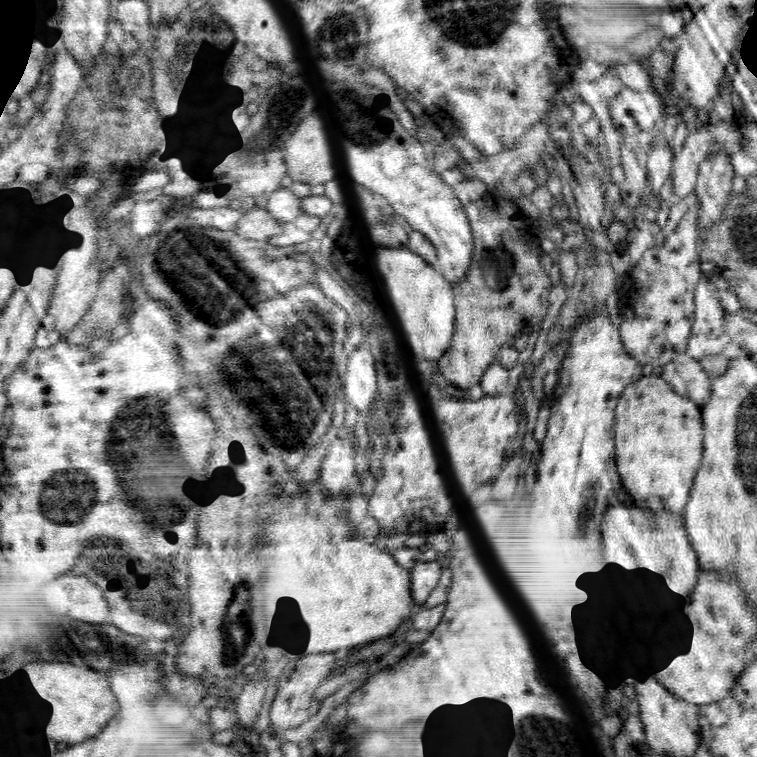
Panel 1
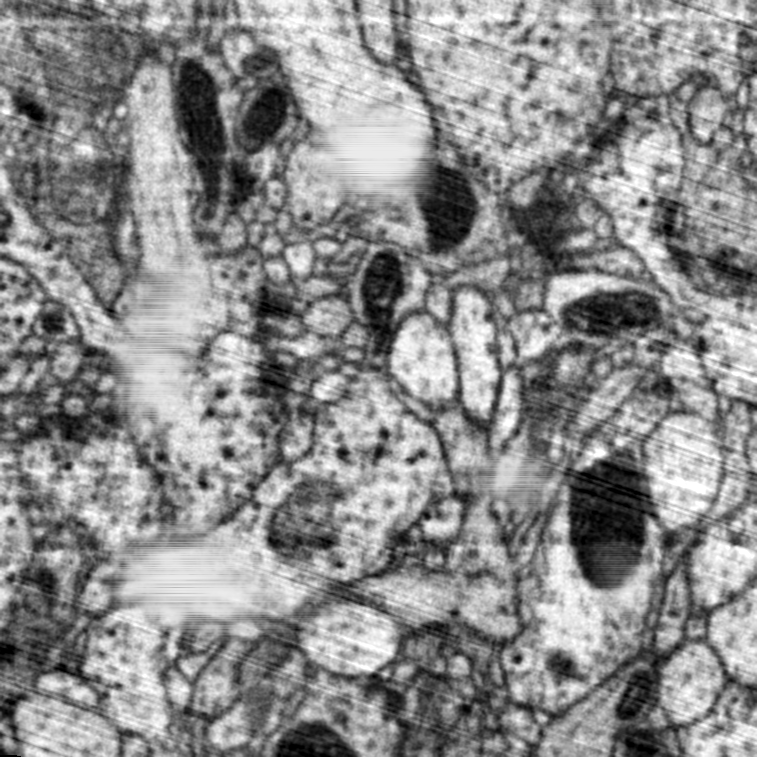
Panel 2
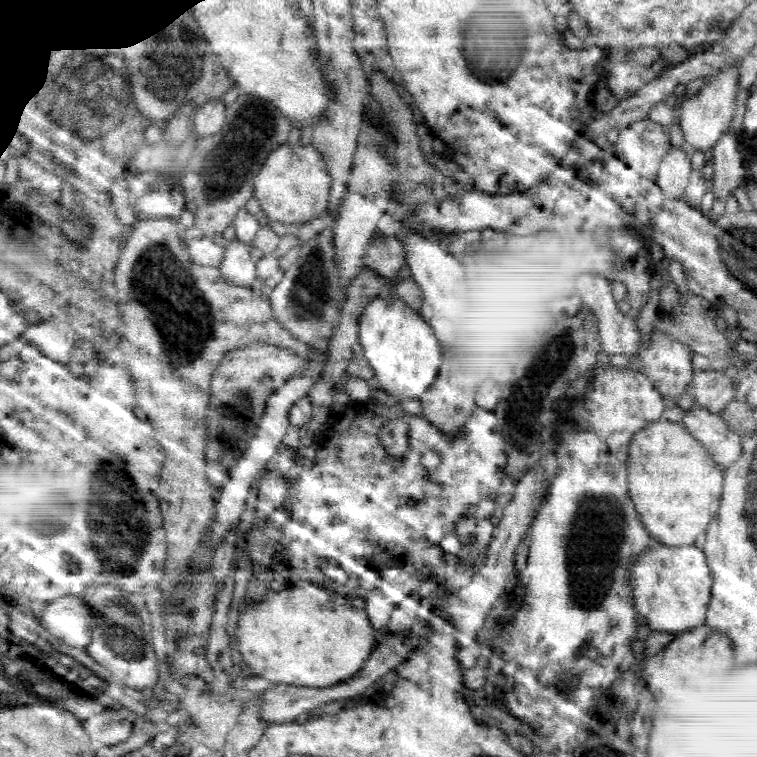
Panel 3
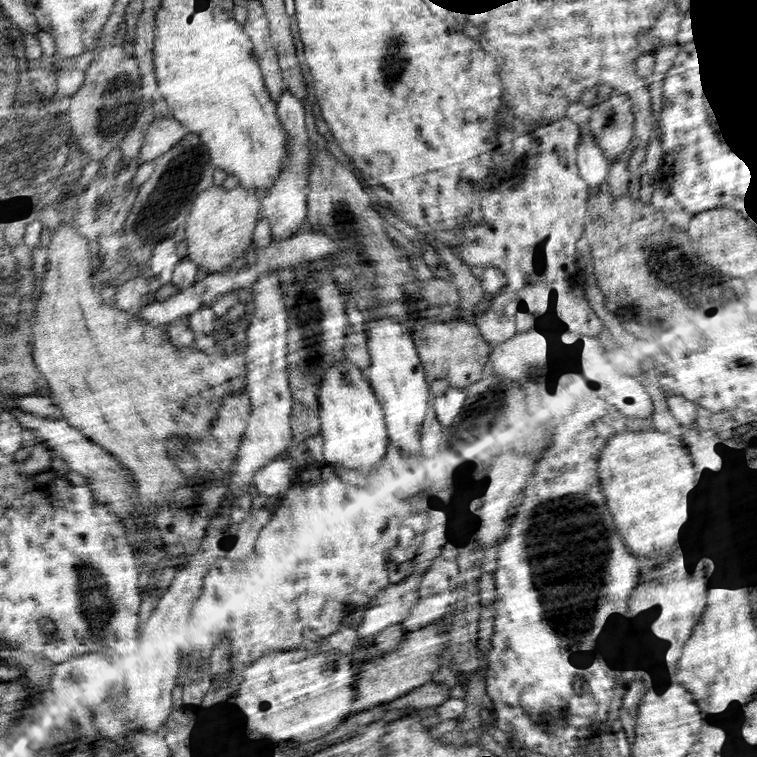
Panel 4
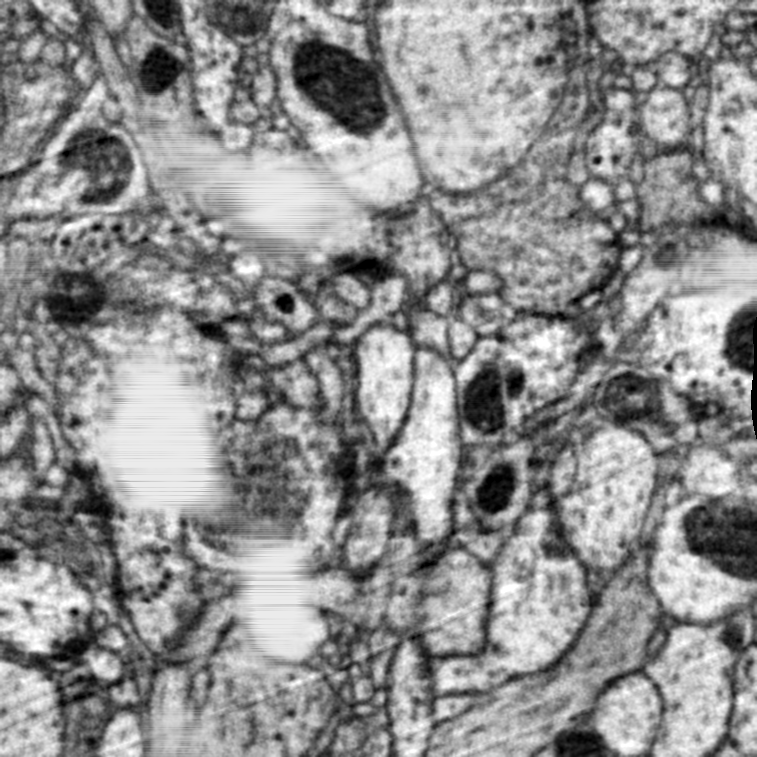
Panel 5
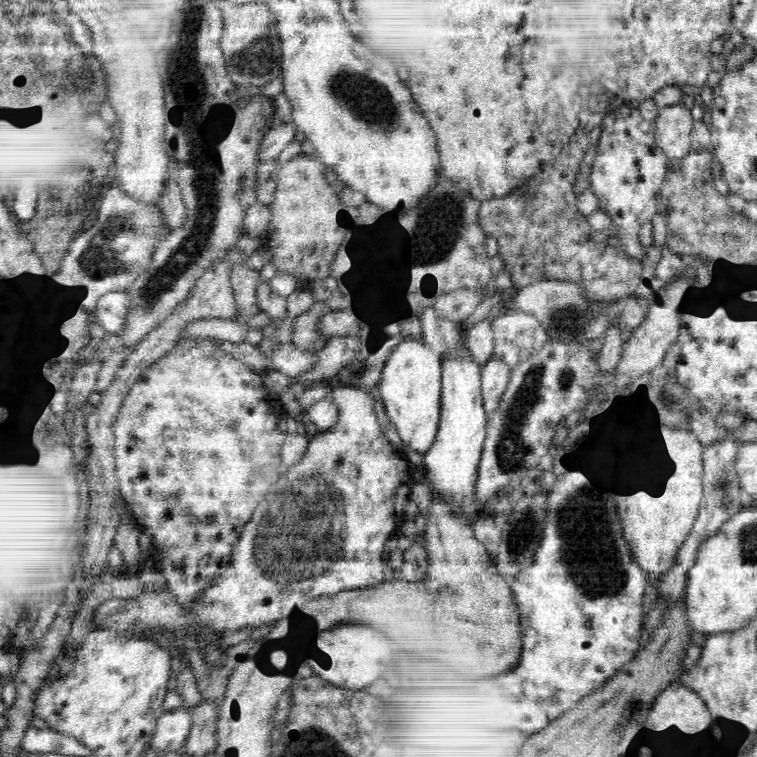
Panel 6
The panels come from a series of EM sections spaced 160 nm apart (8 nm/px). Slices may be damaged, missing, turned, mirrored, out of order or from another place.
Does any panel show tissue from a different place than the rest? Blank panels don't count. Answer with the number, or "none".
none

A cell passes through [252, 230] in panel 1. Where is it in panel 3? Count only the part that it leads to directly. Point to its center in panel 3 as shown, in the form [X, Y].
[238, 269]

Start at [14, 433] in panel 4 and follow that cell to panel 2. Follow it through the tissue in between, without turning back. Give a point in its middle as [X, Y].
[69, 359]

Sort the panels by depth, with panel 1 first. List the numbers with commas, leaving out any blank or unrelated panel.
1, 3, 4, 2, 6, 5

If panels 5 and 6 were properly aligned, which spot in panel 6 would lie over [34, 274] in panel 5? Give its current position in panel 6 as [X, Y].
[92, 338]

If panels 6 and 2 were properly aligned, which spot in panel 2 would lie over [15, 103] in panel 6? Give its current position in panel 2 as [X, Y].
[16, 73]

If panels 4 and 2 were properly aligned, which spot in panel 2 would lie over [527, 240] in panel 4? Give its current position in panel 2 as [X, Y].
[614, 192]

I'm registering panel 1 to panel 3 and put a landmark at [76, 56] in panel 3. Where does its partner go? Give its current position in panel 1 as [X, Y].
[99, 32]

